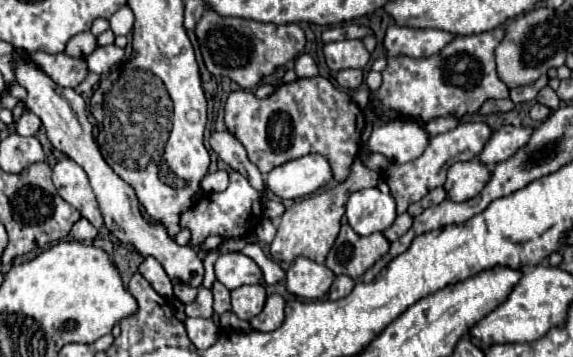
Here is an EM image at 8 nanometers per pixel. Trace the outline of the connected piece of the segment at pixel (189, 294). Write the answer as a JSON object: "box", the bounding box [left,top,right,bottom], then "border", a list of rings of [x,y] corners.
{"box":[174,282,196,304],"border":[[[178,282],[178,284],[174,284],[174,296],[182,302],[182,304],[188,304],[188,302],[192,302],[194,298],[196,298],[196,288],[192,288],[192,286],[186,286],[186,284],[182,284],[182,282]]]}

